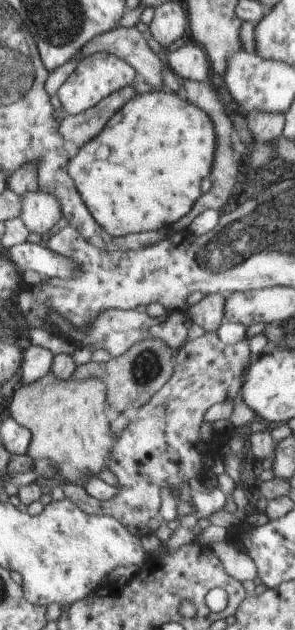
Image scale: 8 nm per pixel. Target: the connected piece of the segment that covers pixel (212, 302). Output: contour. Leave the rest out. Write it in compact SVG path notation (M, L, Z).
M223 293L206 295L200 302L188 308L186 313L189 320L206 333L216 333L225 321L225 297Z

